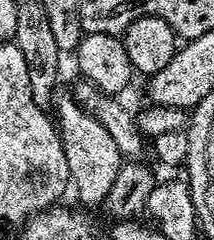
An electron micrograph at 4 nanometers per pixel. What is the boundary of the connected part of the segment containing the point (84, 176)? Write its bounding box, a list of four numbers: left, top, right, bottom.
[54,95,122,206]

